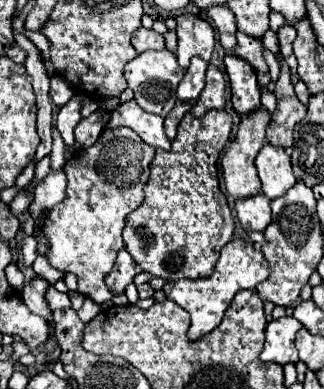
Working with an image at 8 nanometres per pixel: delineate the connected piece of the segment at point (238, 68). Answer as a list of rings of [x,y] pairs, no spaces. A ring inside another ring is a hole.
[[[226,55],[224,65],[230,77],[232,107],[236,109],[236,113],[246,115],[256,111],[260,107],[260,85],[256,81],[256,71],[234,55]]]

